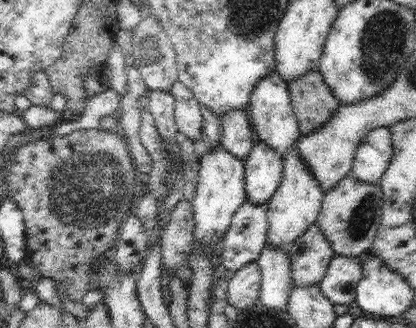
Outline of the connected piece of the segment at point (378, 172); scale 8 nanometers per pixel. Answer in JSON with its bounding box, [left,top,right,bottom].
[350,127,393,184]

